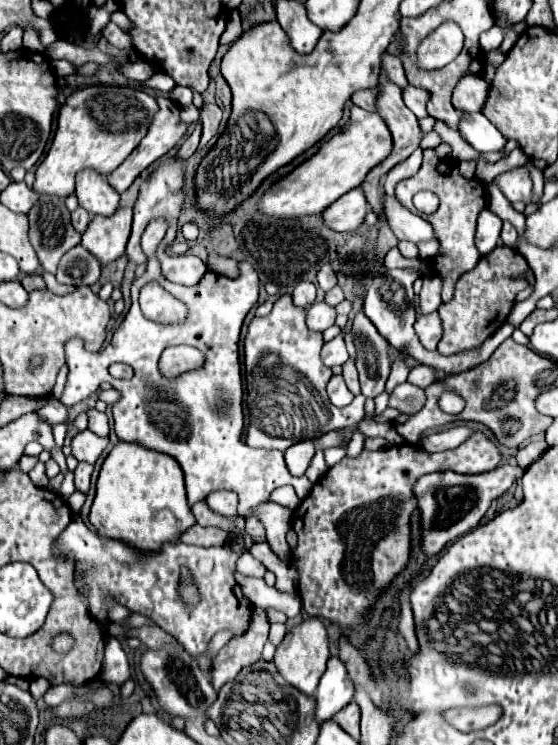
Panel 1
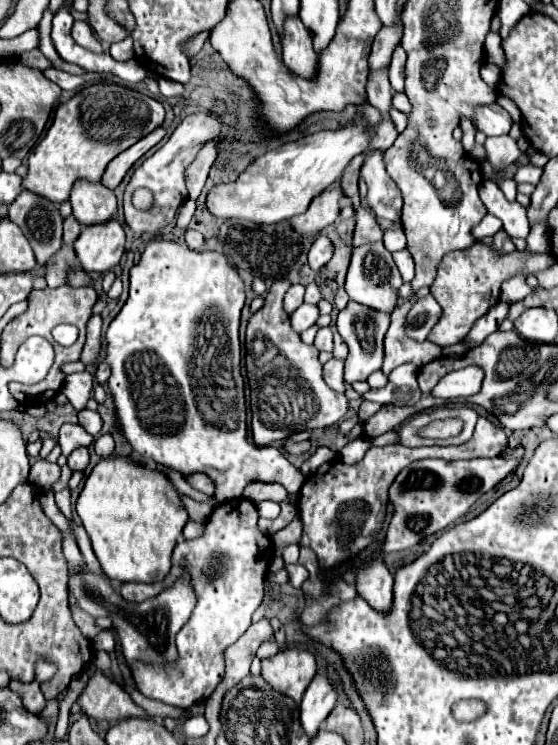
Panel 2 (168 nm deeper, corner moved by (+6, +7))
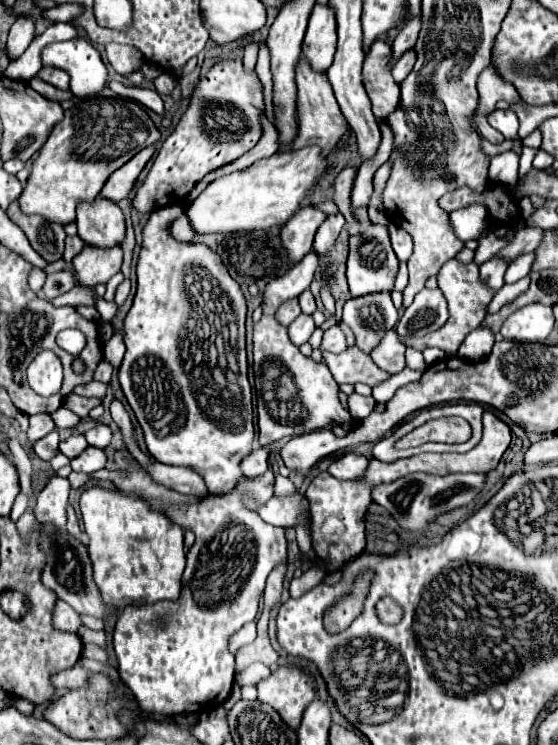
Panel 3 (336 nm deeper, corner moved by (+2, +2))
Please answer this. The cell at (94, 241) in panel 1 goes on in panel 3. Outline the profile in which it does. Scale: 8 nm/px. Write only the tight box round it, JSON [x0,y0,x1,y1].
[73,246,123,286]

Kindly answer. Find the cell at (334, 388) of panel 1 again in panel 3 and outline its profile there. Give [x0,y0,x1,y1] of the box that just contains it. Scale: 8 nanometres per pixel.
[323,346,389,386]

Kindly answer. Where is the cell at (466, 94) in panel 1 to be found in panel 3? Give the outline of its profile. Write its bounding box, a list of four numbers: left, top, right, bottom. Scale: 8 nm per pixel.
[489,152,519,184]

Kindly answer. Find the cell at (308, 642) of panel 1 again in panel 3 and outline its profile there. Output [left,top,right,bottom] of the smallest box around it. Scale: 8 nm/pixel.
[257,666,315,728]

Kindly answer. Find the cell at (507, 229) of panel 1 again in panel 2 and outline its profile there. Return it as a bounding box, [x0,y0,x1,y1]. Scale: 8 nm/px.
[491,229,515,253]

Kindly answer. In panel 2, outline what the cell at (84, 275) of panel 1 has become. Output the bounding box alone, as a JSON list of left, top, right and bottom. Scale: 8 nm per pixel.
[47,245,79,287]

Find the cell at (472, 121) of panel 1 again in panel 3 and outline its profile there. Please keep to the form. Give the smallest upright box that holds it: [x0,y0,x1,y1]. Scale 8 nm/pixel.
[487,108,517,138]

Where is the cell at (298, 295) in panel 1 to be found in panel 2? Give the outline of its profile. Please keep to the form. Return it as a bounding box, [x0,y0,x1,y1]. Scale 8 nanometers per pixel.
[283,285,303,313]

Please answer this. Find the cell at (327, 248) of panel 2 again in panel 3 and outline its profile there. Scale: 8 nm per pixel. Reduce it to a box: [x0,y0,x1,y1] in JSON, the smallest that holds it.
[313,214,345,258]

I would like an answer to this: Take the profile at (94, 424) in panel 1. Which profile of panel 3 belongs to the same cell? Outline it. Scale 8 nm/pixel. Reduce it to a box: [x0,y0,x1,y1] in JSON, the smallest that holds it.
[85,422,111,448]

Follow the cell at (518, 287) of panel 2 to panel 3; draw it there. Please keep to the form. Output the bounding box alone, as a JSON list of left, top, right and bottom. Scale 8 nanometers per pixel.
[505,252,535,284]

